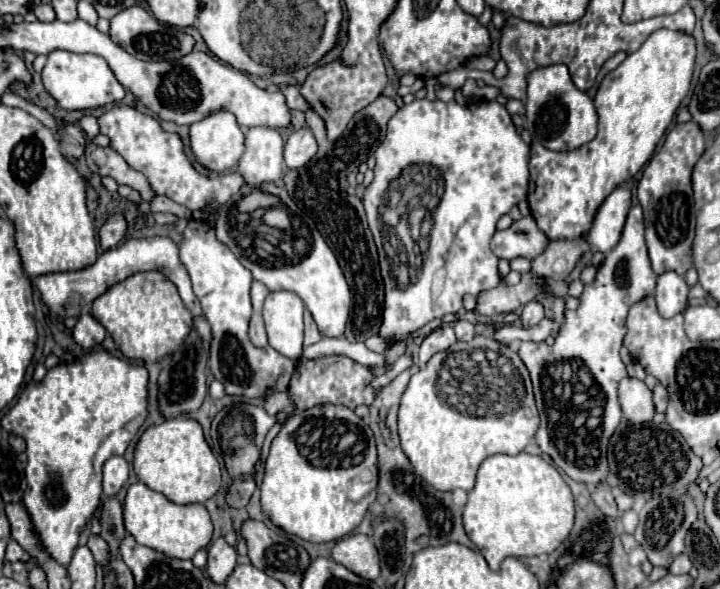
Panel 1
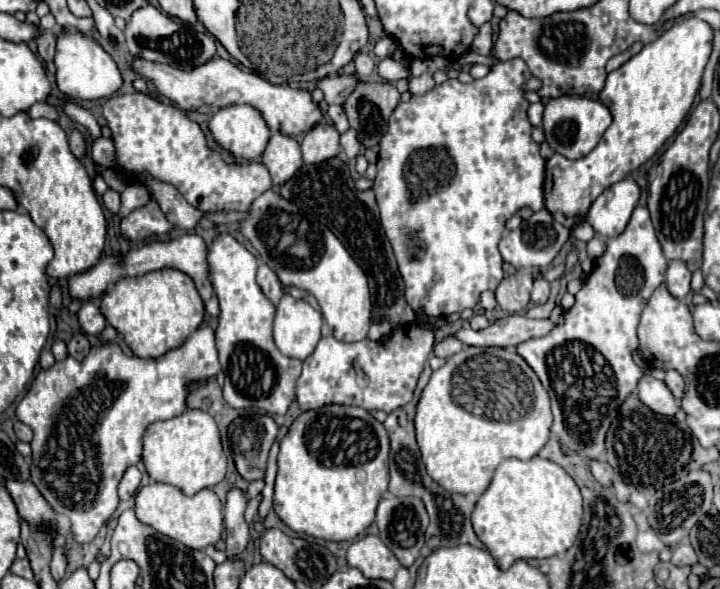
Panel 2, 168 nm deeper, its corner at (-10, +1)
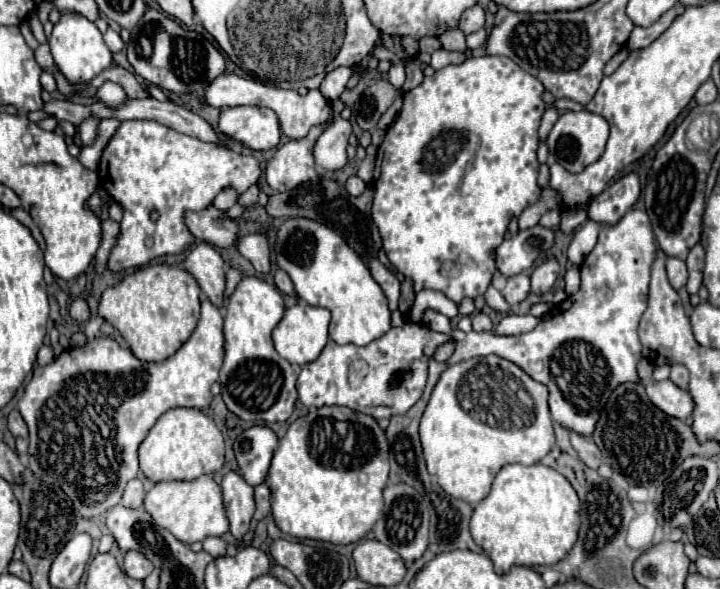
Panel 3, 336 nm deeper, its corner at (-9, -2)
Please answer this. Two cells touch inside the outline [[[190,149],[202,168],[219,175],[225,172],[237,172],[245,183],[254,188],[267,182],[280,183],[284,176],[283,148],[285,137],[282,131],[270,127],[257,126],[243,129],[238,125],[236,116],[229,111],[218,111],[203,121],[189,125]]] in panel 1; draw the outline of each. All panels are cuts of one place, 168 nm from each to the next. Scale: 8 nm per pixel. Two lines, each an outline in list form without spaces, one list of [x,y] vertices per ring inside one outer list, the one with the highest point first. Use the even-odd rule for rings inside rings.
[[[218,111],[205,117],[203,121],[192,123],[189,128],[190,149],[202,168],[212,172],[212,175],[233,172],[237,168],[238,160],[242,158],[245,150],[245,132],[238,125],[236,116],[229,111]]]
[[[257,126],[244,129],[245,150],[238,160],[235,172],[245,183],[254,188],[267,182],[280,183],[284,176],[283,148],[285,137],[282,131]]]

